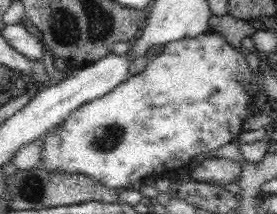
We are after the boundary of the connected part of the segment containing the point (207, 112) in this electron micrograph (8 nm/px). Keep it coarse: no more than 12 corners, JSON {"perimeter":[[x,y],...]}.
{"perimeter":[[207,30],[79,106],[43,169],[110,189],[236,141],[249,64]]}

